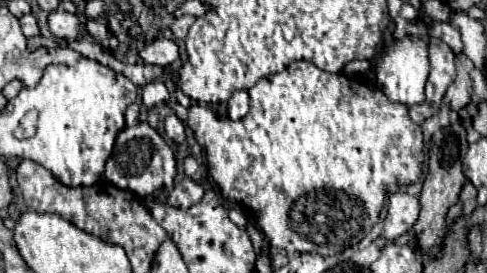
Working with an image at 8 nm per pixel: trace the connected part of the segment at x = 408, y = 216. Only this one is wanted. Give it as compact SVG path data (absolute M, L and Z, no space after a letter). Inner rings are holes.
M393 193L389 197L387 217L385 217L385 239L397 239L407 233L419 217L419 199L409 193Z

